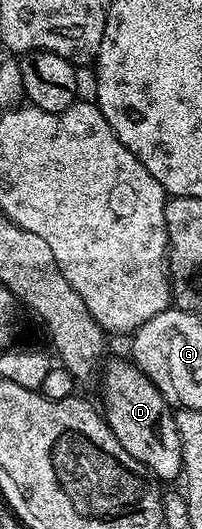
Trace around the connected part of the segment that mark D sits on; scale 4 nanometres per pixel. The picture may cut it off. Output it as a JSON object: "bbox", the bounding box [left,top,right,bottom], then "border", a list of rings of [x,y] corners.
{"bbox":[101,361,183,483],"border":[[[132,361],[109,362],[103,366],[101,378],[101,398],[105,401],[103,405],[103,417],[105,423],[115,432],[119,444],[139,460],[149,470],[154,478],[162,483],[169,482],[172,478],[180,479],[183,474],[181,465],[181,441],[179,440],[179,428],[175,417],[174,407],[170,406],[169,401],[159,392],[159,388],[148,376],[137,367]]]}

